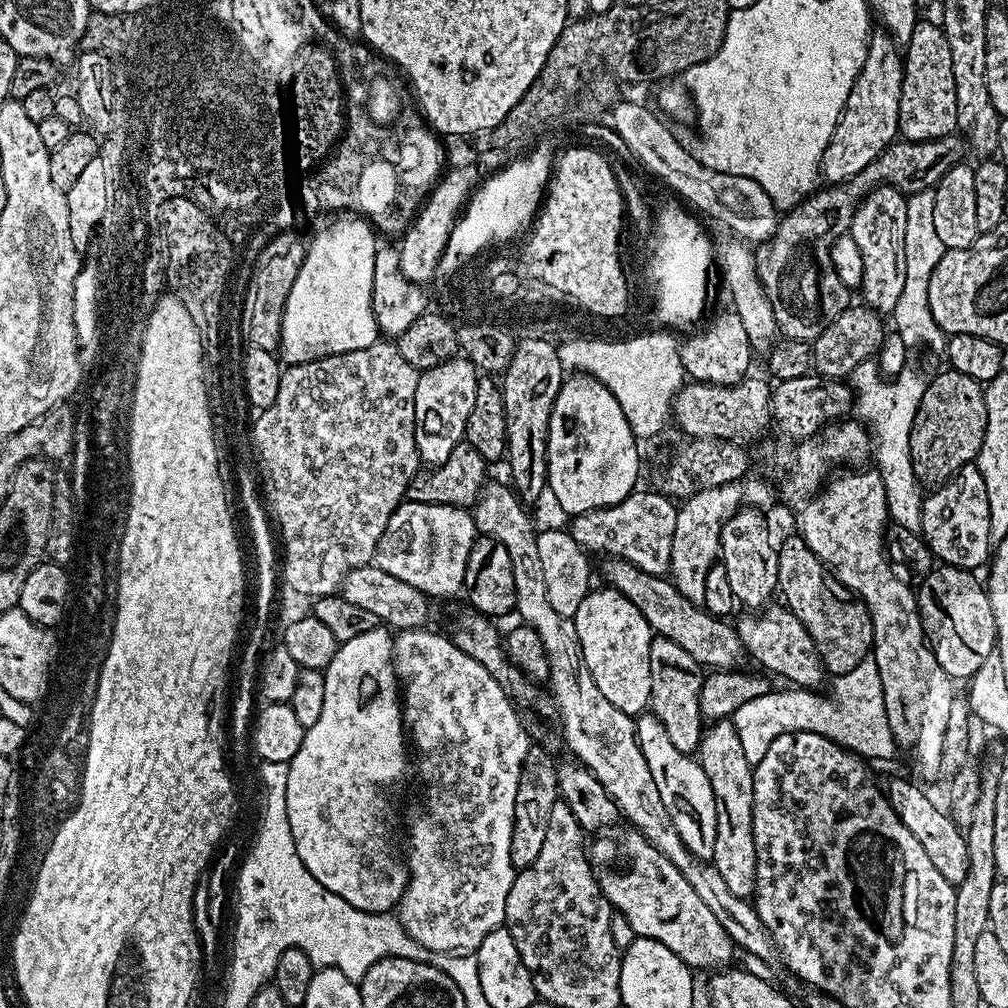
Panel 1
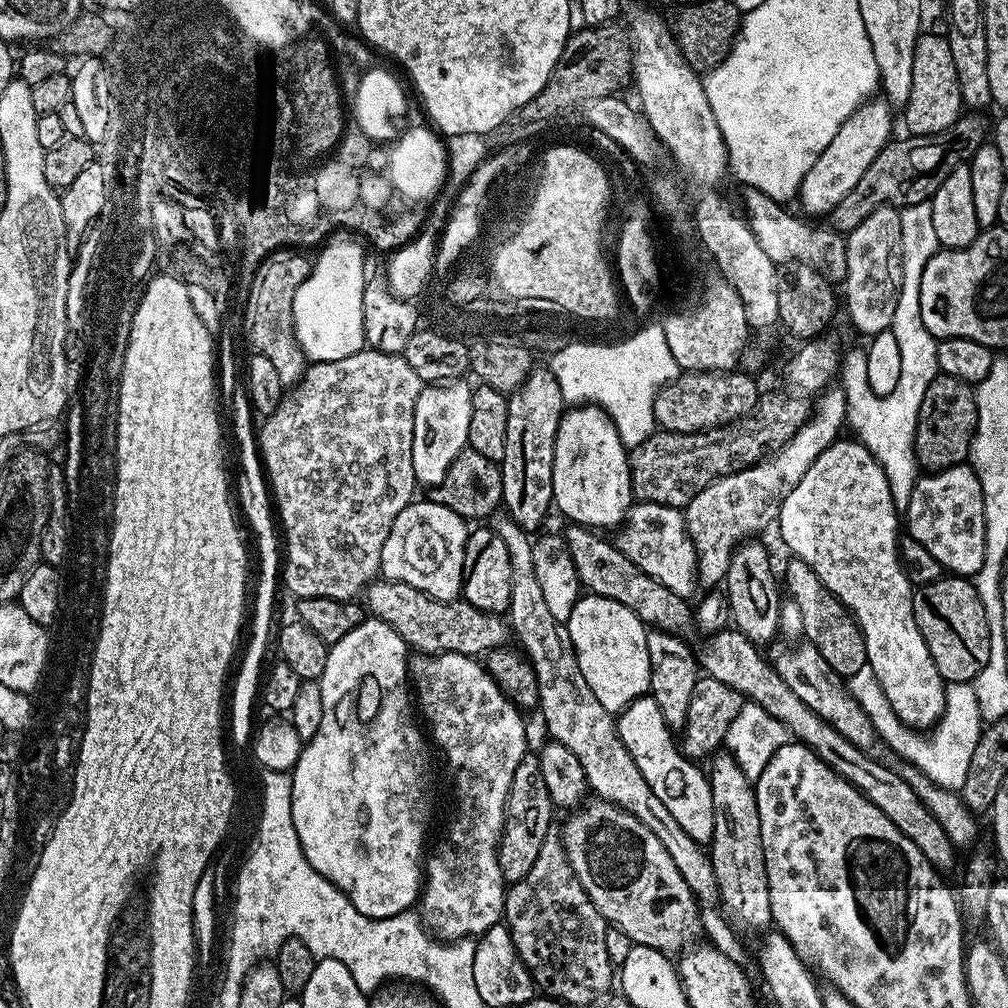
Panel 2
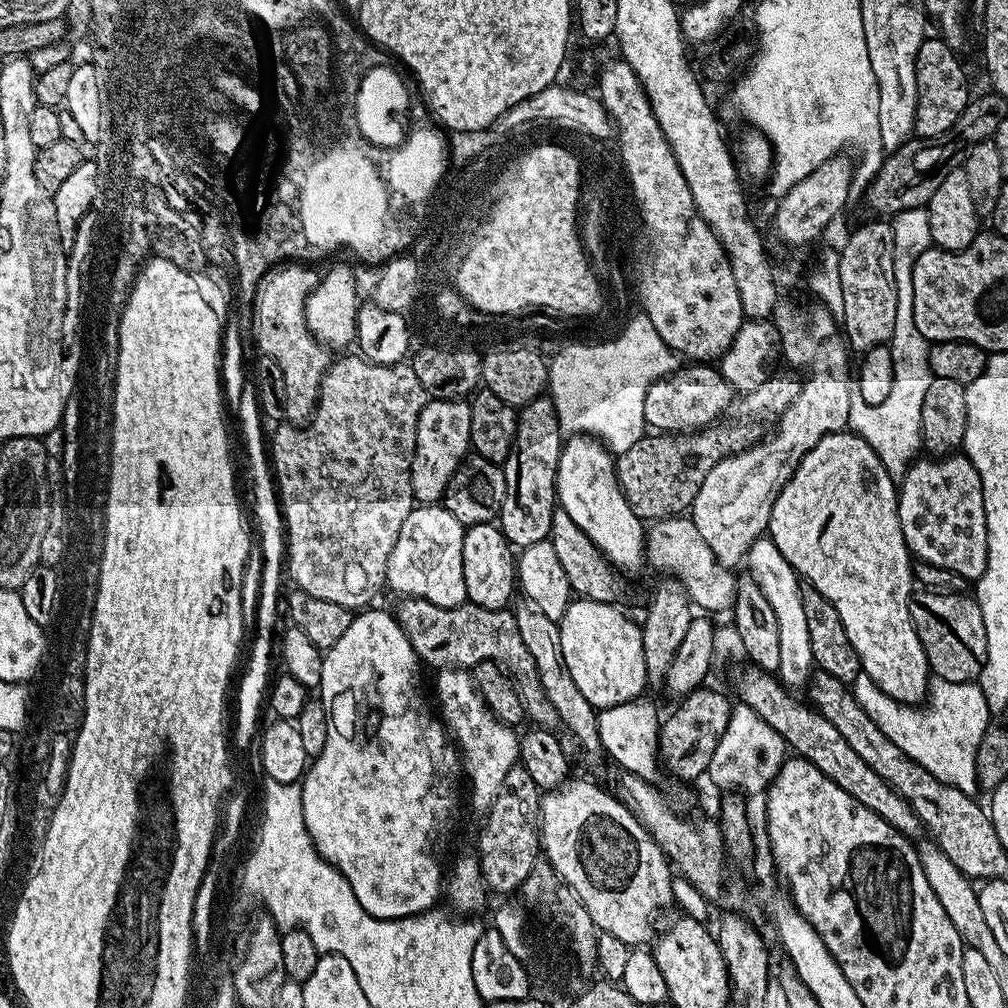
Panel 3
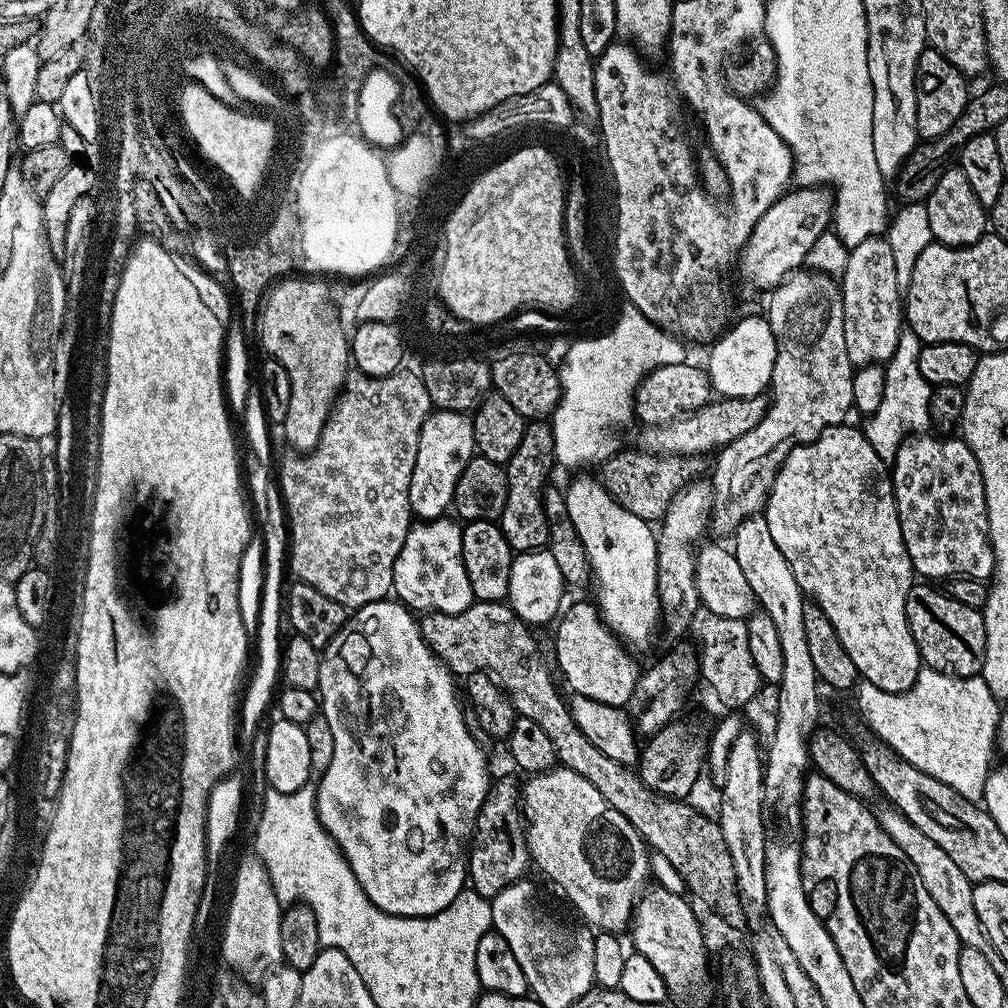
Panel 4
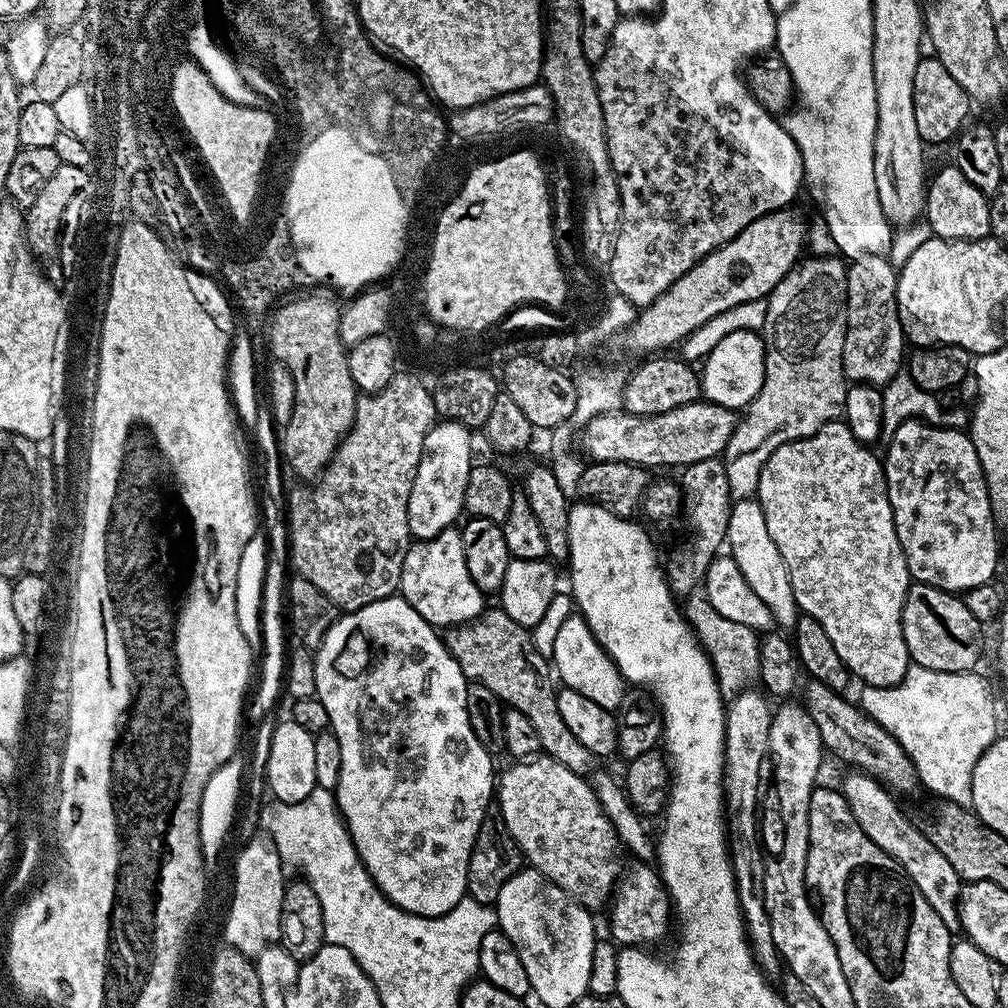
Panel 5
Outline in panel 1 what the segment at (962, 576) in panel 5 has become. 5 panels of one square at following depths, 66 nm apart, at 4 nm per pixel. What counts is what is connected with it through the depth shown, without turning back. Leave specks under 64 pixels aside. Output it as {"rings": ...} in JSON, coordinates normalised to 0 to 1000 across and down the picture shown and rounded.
{"rings":[[[967,459],[955,460],[944,475],[926,483],[922,488],[925,489],[917,492],[912,531],[916,533],[926,553],[933,560],[961,565],[969,565],[968,563],[974,563],[975,560],[977,563],[981,559],[986,538],[982,534],[982,498],[978,498],[978,478],[974,478],[974,470],[969,466]]]}

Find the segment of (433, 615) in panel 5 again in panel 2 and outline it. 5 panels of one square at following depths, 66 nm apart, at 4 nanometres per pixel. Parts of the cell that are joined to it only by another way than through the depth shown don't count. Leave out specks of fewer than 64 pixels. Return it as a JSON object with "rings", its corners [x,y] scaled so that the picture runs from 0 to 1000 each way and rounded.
{"rings":[[[427,494],[414,495],[405,500],[391,514],[391,522],[387,522],[387,530],[383,530],[383,538],[379,542],[377,565],[380,574],[394,575],[403,581],[411,581],[411,585],[419,585],[430,595],[450,595],[457,590],[460,582],[460,547],[464,537],[465,521],[450,506],[433,500]]]}

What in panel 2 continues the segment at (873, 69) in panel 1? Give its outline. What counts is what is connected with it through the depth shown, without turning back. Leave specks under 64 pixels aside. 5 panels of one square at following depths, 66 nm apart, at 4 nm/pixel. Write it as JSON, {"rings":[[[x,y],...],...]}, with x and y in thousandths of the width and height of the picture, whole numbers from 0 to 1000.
{"rings":[[[869,98],[858,99],[847,113],[843,113],[843,117],[839,117],[831,133],[827,133],[823,145],[819,145],[819,149],[812,153],[812,161],[808,161],[804,169],[800,169],[800,177],[796,177],[794,182],[792,199],[804,213],[813,214],[816,210],[817,213],[823,212],[827,204],[831,204],[831,200],[835,200],[835,196],[839,196],[839,192],[843,192],[843,188],[851,185],[851,177],[859,173],[859,165],[863,165],[863,161],[871,157],[878,143],[886,138],[886,104],[880,98]]]}

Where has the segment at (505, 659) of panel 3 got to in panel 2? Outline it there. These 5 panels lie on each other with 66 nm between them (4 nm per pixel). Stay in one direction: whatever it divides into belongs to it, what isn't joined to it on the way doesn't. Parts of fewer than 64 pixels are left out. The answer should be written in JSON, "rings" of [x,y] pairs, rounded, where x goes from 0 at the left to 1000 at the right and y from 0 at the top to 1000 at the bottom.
{"rings":[[[370,575],[361,584],[359,595],[372,614],[383,617],[383,621],[390,623],[406,644],[417,649],[434,651],[439,647],[453,647],[472,653],[489,643],[501,642],[506,635],[505,620],[493,608],[474,605],[459,593],[430,595],[419,585],[411,585],[411,581],[403,581],[394,575]]]}

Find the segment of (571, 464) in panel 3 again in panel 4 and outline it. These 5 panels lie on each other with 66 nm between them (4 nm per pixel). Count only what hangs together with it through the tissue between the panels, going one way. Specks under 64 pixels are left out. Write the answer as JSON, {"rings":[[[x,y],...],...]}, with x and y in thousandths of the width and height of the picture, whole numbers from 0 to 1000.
{"rings":[[[579,472],[576,476],[569,477],[564,484],[562,484],[560,497],[562,498],[562,506],[565,510],[565,518],[569,518],[569,526],[573,526],[573,534],[577,536],[577,542],[583,551],[583,563],[586,570],[589,572],[589,579],[591,575],[591,593],[589,592],[589,599],[591,603],[594,604],[596,614],[602,619],[608,630],[614,632],[624,644],[628,645],[628,643],[641,642],[642,639],[646,637],[647,630],[650,629],[651,623],[653,627],[653,624],[656,622],[655,598],[653,597],[653,573],[651,572],[651,528],[649,527],[648,521],[642,516],[633,514],[633,510],[625,510],[625,506],[618,504],[617,501],[601,487],[594,475],[588,473],[586,476],[585,473]]]}

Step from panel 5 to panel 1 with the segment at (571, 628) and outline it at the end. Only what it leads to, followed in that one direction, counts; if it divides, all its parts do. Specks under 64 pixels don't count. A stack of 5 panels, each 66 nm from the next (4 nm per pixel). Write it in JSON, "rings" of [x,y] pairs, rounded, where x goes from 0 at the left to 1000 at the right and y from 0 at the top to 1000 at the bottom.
{"rings":[[[597,581],[595,583],[595,585],[588,584],[587,586],[584,586],[583,590],[577,595],[576,600],[573,601],[573,605],[570,606],[570,609],[567,612],[573,629],[576,647],[580,653],[580,662],[586,669],[587,673],[589,673],[589,677],[596,688],[602,692],[602,694],[604,694],[605,697],[607,697],[607,699],[611,700],[611,702],[615,702],[615,704],[621,708],[633,710],[644,701],[647,692],[647,686],[645,685],[645,641],[649,634],[649,628],[647,623],[644,621],[644,618],[637,612],[637,607],[633,605],[633,603],[629,601],[629,599],[616,587],[602,581]]]}

